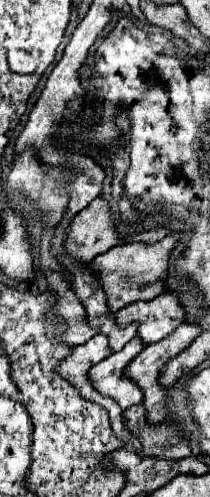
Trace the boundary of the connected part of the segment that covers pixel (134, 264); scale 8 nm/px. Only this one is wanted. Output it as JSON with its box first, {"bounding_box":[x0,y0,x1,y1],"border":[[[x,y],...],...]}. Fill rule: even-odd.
{"bounding_box":[91,235,179,313],"border":[[[169,235],[157,243],[127,243],[113,247],[105,255],[91,261],[91,269],[97,271],[103,289],[111,301],[111,311],[117,313],[119,309],[137,299],[151,301],[165,291],[165,277],[171,271],[171,253],[175,251],[177,241],[179,235]]]}

